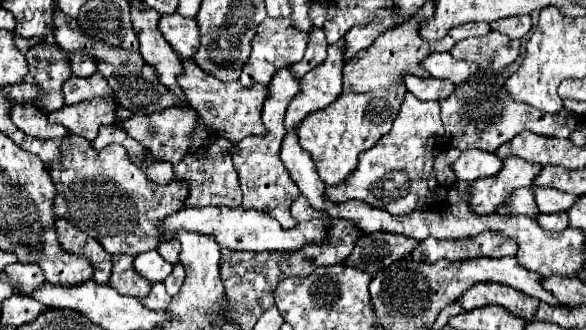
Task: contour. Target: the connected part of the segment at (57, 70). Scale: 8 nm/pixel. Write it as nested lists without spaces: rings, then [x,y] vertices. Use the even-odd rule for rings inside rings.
[[[39,43],[25,53],[29,63],[29,75],[25,77],[25,83],[39,85],[41,93],[37,107],[41,107],[45,113],[63,107],[61,85],[71,77],[67,55],[69,53],[63,51],[59,45],[49,43]]]

